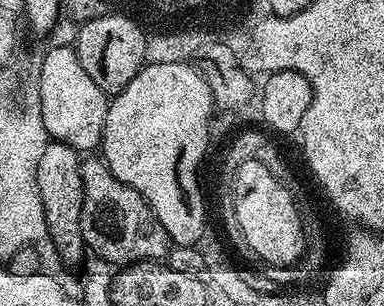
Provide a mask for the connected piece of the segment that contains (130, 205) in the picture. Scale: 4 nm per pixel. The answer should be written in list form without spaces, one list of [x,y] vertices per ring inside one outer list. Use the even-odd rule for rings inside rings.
[[[87,157],[82,160],[83,173],[83,204],[81,205],[81,233],[83,246],[88,252],[100,255],[107,263],[115,265],[130,265],[148,261],[166,260],[166,255],[173,250],[169,233],[157,221],[153,209],[139,196],[132,187],[123,183],[107,168],[107,164],[99,157]]]

